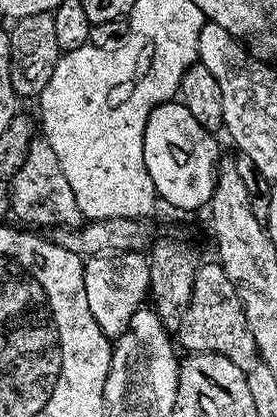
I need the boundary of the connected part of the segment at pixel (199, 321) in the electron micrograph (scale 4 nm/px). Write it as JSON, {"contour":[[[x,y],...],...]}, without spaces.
{"contour":[[[218,263],[200,264],[196,268],[191,306],[185,311],[185,319],[179,322],[177,332],[178,344],[183,344],[187,353],[220,353],[244,370],[256,364],[255,340],[249,331],[243,305],[233,283],[229,283],[229,275],[225,275],[223,266]]]}

